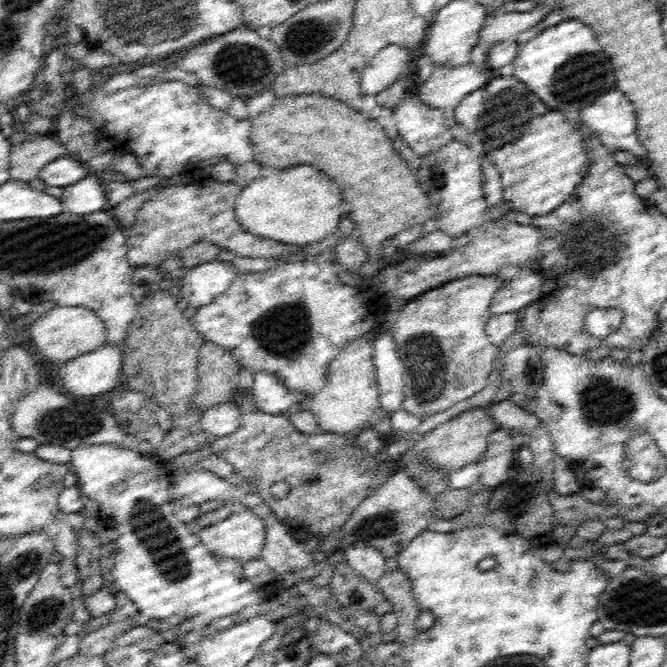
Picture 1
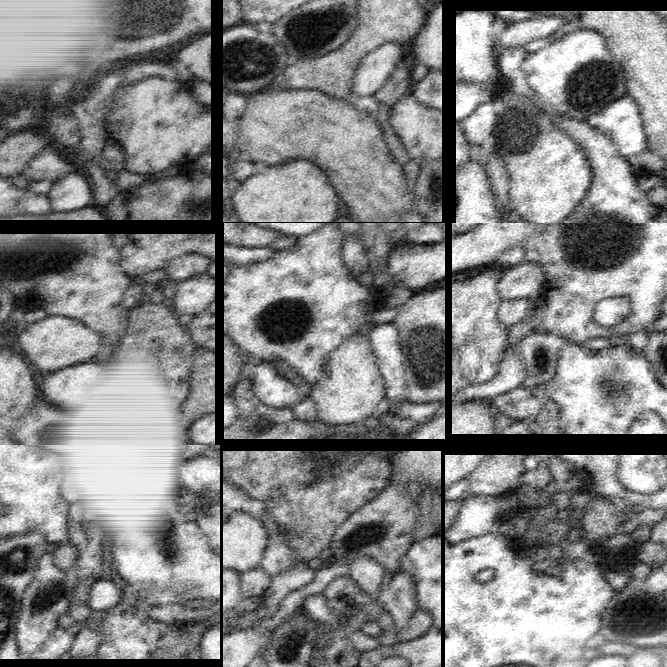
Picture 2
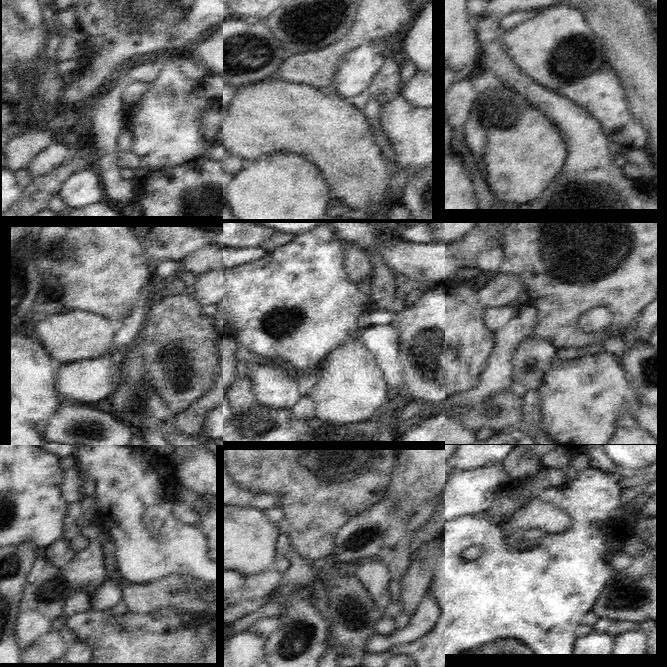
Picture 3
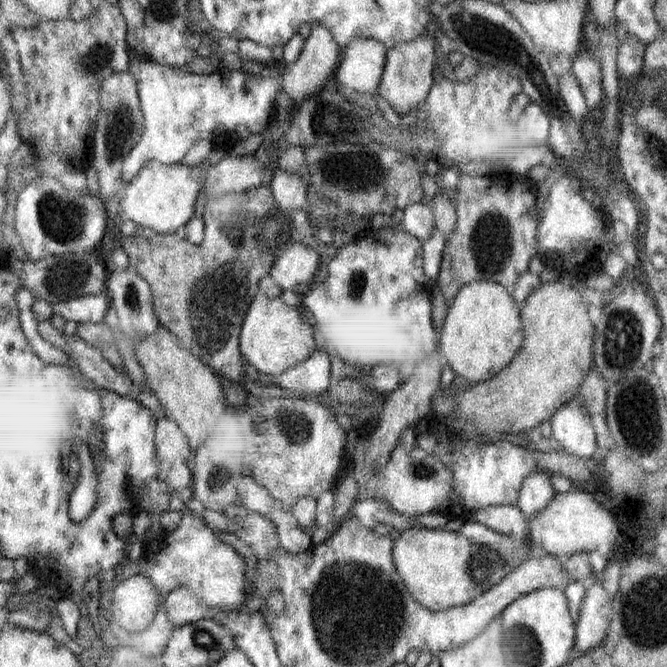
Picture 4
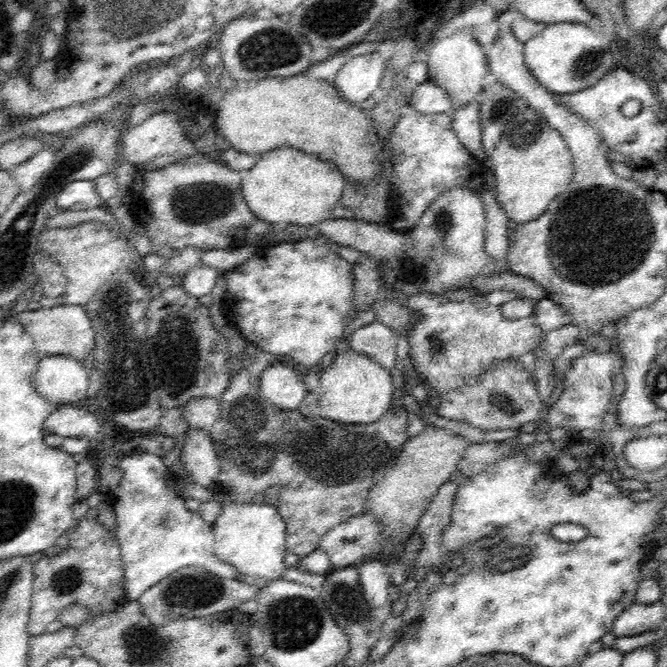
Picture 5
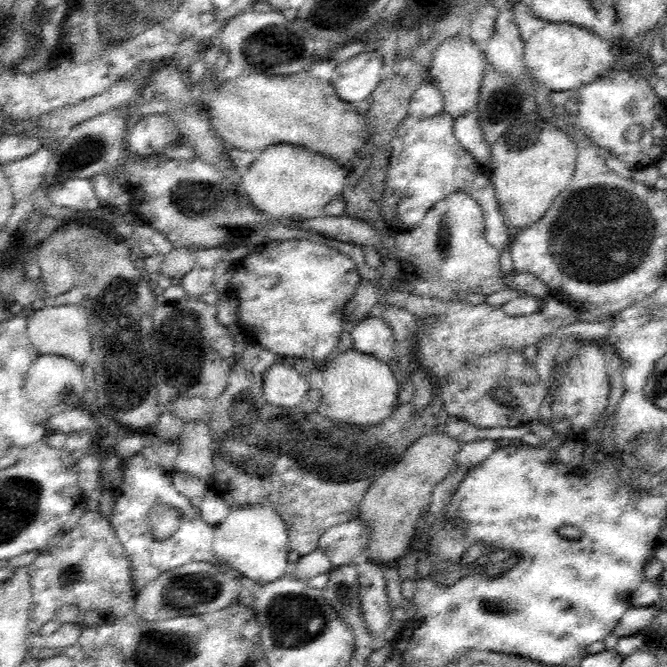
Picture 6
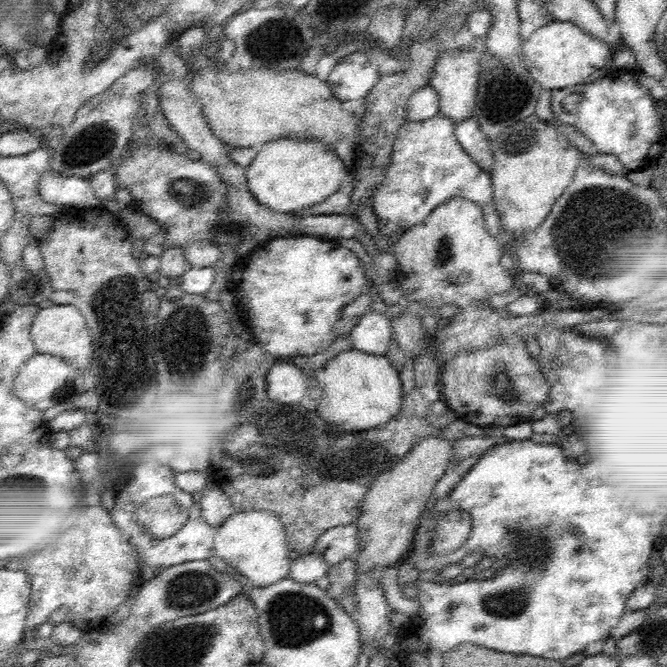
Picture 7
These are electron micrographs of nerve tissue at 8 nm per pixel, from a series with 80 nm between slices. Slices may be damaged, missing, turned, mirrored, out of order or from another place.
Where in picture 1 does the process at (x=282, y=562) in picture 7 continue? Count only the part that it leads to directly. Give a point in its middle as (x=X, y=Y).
(x=241, y=537)

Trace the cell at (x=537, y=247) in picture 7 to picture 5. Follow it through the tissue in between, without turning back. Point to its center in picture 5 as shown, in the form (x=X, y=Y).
(x=601, y=251)

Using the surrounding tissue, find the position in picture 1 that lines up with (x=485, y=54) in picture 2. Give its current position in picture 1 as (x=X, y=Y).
(x=474, y=43)

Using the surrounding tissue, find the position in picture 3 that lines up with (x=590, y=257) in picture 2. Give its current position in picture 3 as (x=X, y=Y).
(x=572, y=267)

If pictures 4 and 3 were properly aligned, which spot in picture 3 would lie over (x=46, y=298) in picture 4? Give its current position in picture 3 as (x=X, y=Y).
(x=376, y=625)

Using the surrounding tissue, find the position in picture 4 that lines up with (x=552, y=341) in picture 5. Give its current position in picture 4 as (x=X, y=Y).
(x=269, y=542)

